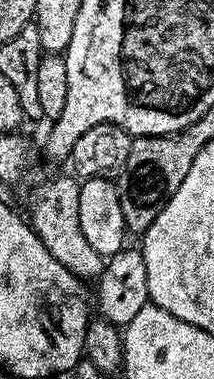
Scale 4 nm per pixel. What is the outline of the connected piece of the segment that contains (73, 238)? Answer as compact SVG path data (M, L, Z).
M30 173L28 180L32 184L24 188L24 204L28 207L26 216L36 232L36 237L43 242L46 250L50 250L53 258L62 262L62 266L79 276L81 281L92 282L104 273L106 260L98 254L98 250L94 250L94 246L90 246L90 242L86 242L86 234L82 234L82 222L78 222L80 184L71 175L68 176Z

